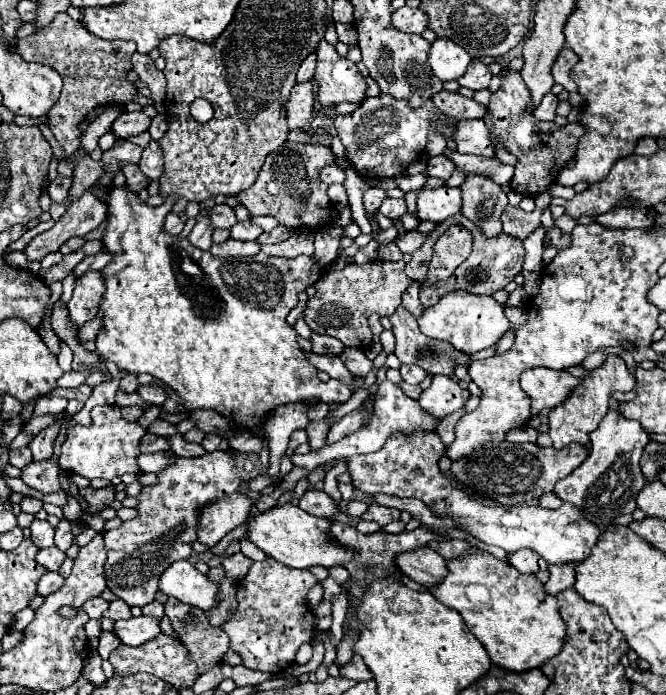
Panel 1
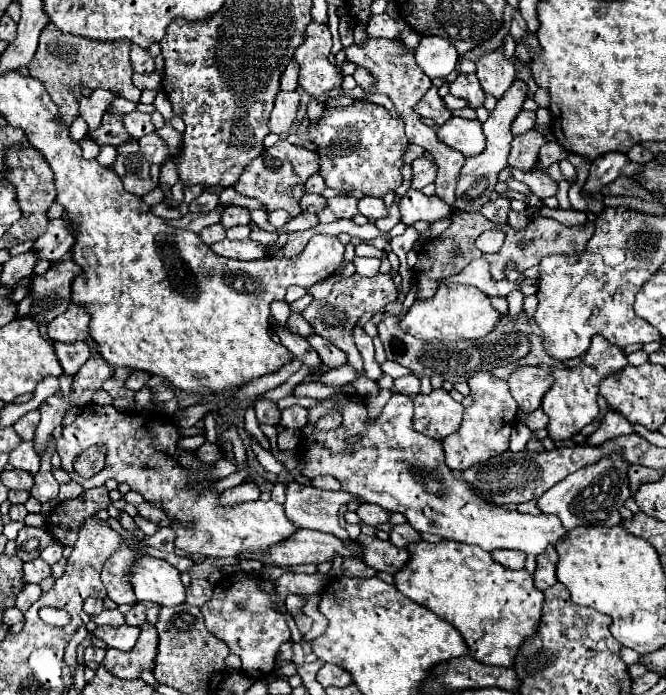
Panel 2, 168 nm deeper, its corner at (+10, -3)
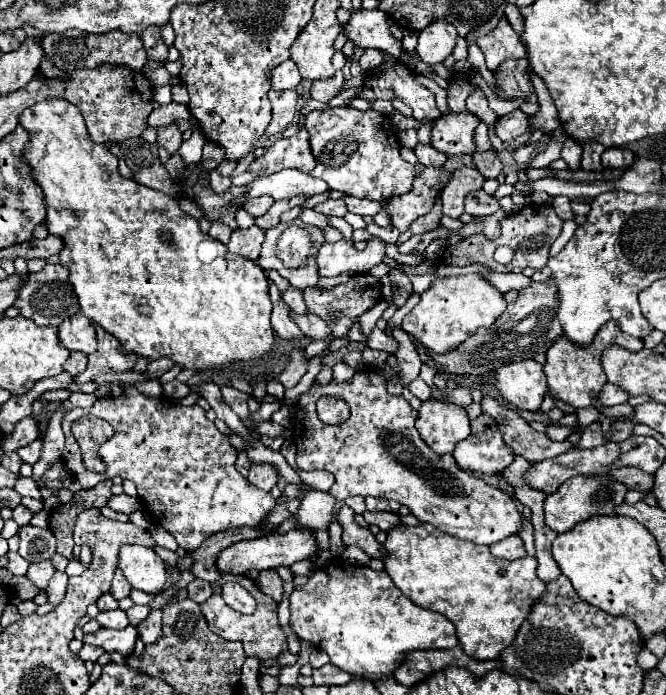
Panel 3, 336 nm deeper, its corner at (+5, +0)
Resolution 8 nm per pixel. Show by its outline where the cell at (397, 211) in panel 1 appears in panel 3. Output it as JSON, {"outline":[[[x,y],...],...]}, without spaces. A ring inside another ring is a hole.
{"outline":[[[344,196],[344,202],[348,206],[350,212],[360,214],[360,216],[376,216],[382,210],[380,202],[374,200],[366,200],[366,198],[352,198],[352,196]]]}

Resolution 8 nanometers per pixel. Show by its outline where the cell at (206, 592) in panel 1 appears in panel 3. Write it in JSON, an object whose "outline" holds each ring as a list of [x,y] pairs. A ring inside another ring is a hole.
{"outline":[[[124,544],[118,552],[118,568],[124,572],[132,588],[158,594],[166,582],[164,560],[150,548]]]}

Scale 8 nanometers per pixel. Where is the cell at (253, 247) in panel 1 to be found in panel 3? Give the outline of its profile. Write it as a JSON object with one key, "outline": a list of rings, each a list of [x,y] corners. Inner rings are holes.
{"outline":[[[256,224],[250,226],[248,230],[234,230],[228,242],[228,250],[234,254],[240,254],[248,260],[258,260],[260,248],[264,242],[264,230],[258,228]]]}

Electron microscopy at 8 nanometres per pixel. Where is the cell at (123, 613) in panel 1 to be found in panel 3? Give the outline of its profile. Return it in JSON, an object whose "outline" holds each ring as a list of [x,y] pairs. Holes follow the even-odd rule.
{"outline":[[[112,610],[112,612],[100,612],[96,616],[96,620],[106,626],[106,628],[114,628],[114,630],[122,630],[128,626],[128,618],[124,610]]]}

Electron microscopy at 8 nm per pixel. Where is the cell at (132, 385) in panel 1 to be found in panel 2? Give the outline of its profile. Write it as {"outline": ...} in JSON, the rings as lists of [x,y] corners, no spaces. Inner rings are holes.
{"outline":[[[133,371],[127,379],[125,379],[125,387],[131,391],[139,391],[141,387],[145,387],[145,381],[149,379],[149,375],[145,371]]]}

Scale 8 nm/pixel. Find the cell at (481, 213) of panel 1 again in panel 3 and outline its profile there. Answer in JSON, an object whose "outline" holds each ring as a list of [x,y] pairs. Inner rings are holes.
{"outline":[[[494,150],[474,154],[474,162],[476,162],[476,166],[484,178],[496,178],[502,172],[502,162]]]}

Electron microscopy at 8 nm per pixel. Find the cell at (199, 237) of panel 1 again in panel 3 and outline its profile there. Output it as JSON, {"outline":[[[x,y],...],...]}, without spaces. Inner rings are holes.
{"outline":[[[216,170],[210,172],[210,186],[216,190],[216,192],[224,192],[232,186],[232,178],[230,176],[220,176]]]}

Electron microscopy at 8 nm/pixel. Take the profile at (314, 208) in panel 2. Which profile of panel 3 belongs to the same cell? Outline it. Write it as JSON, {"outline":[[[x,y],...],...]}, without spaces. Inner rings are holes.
{"outline":[[[292,200],[274,202],[274,206],[272,206],[264,216],[258,216],[258,218],[256,218],[256,224],[258,224],[260,228],[268,230],[268,228],[276,226],[276,222],[280,222],[280,214],[282,214],[282,212],[286,212],[286,210],[290,210],[290,208],[294,208]]]}

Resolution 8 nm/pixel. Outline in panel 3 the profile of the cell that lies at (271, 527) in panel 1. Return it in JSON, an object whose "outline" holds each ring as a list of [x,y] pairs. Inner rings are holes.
{"outline":[[[128,386],[122,396],[96,400],[90,408],[68,410],[62,418],[62,430],[66,434],[62,460],[84,490],[114,476],[132,480],[138,488],[138,498],[146,502],[150,520],[168,530],[186,552],[194,552],[200,542],[216,532],[240,526],[256,528],[276,504],[270,492],[250,486],[236,472],[236,448],[218,432],[198,404],[182,406],[180,402],[146,396]],[[84,414],[98,416],[114,428],[113,439],[105,443],[105,450],[99,450],[100,458],[106,461],[106,474],[88,470],[82,464],[80,446],[70,432],[72,422]]]}

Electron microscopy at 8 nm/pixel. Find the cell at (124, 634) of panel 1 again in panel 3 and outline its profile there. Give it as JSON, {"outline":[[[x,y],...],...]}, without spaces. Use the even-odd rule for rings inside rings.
{"outline":[[[128,626],[124,630],[110,630],[110,628],[100,628],[94,634],[84,634],[84,644],[100,646],[106,652],[120,652],[124,656],[134,652],[134,642],[138,638],[138,632],[134,626]]]}

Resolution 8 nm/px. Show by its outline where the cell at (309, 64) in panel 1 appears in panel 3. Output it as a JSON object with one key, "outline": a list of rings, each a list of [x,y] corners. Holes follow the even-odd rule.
{"outline":[[[292,60],[282,62],[278,68],[274,68],[274,72],[270,72],[270,86],[274,90],[296,88],[300,84],[300,80],[302,80],[302,76]]]}

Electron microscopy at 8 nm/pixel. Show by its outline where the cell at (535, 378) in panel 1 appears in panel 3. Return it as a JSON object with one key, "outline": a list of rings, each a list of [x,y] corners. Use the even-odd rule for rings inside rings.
{"outline":[[[522,360],[494,370],[494,388],[508,404],[522,410],[538,410],[546,394],[546,376],[536,360]]]}

